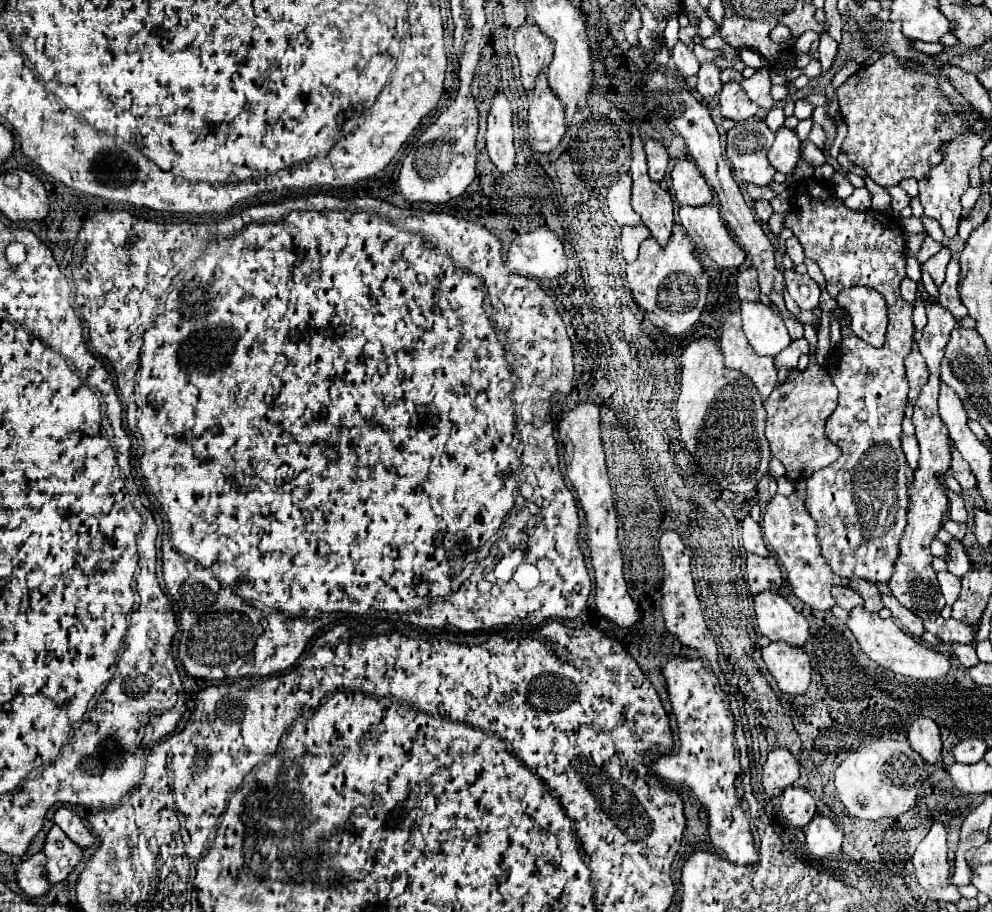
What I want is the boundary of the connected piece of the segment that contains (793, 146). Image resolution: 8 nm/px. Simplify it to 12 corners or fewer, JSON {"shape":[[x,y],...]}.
{"shape":[[781,126],[769,150],[775,170],[791,174],[799,160],[799,136]]}

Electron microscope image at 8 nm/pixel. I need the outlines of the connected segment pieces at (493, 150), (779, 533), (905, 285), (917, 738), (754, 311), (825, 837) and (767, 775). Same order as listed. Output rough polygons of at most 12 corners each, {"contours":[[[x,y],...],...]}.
{"contours":[[[497,92],[487,152],[501,172],[515,166],[511,104]],[[777,494],[763,516],[769,546],[811,608],[829,610],[833,584],[804,501]],[[911,278],[901,282],[901,296],[917,302],[917,282]],[[919,716],[909,726],[909,744],[927,762],[941,754],[939,728]],[[741,302],[743,332],[759,356],[791,344],[779,316],[761,302]],[[815,814],[803,832],[814,858],[841,851],[843,834]],[[787,748],[769,752],[763,788],[779,798],[799,778],[799,762]]]}

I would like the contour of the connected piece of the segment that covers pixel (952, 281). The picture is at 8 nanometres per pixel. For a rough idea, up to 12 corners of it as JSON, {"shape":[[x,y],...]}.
{"shape":[[951,258],[939,300],[955,320],[967,316],[959,298],[959,260]]}

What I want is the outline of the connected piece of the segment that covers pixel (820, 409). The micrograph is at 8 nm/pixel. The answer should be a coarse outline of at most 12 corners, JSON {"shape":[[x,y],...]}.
{"shape":[[815,360],[791,368],[765,402],[765,436],[789,480],[839,458],[825,422],[837,388]]}

